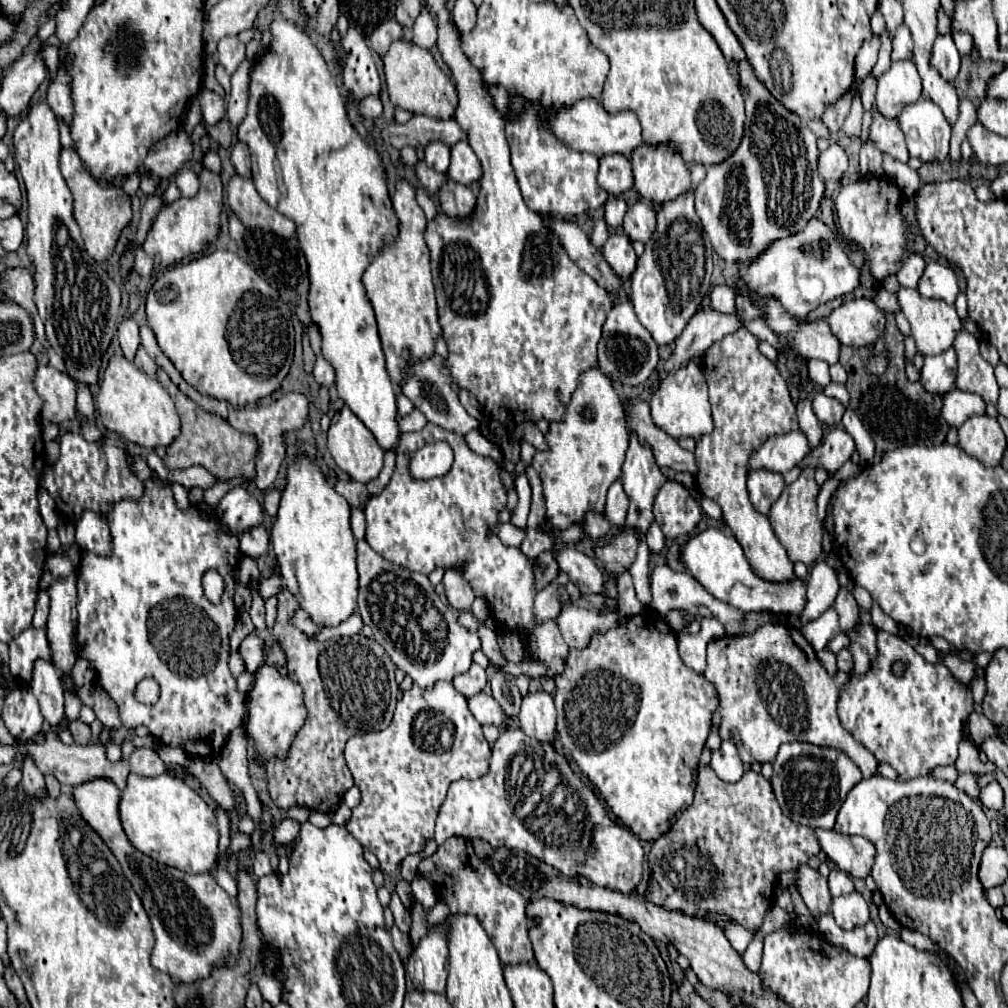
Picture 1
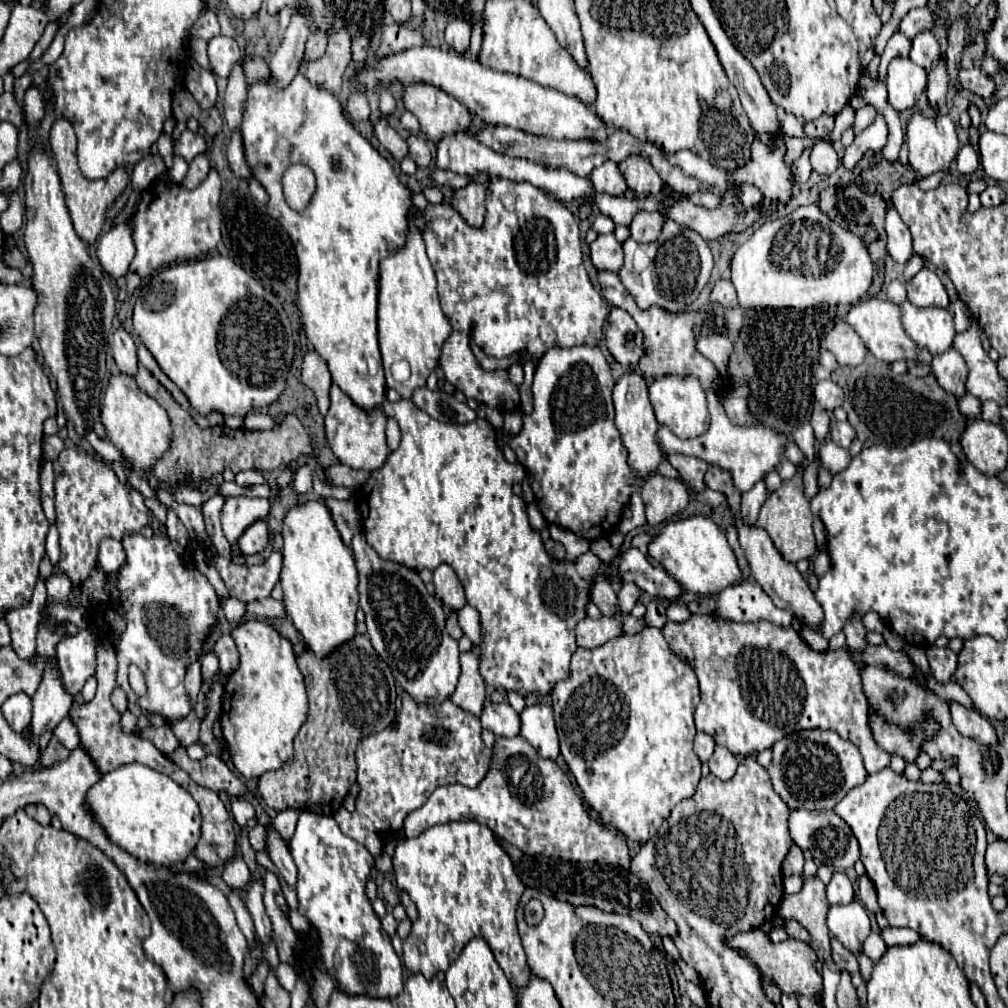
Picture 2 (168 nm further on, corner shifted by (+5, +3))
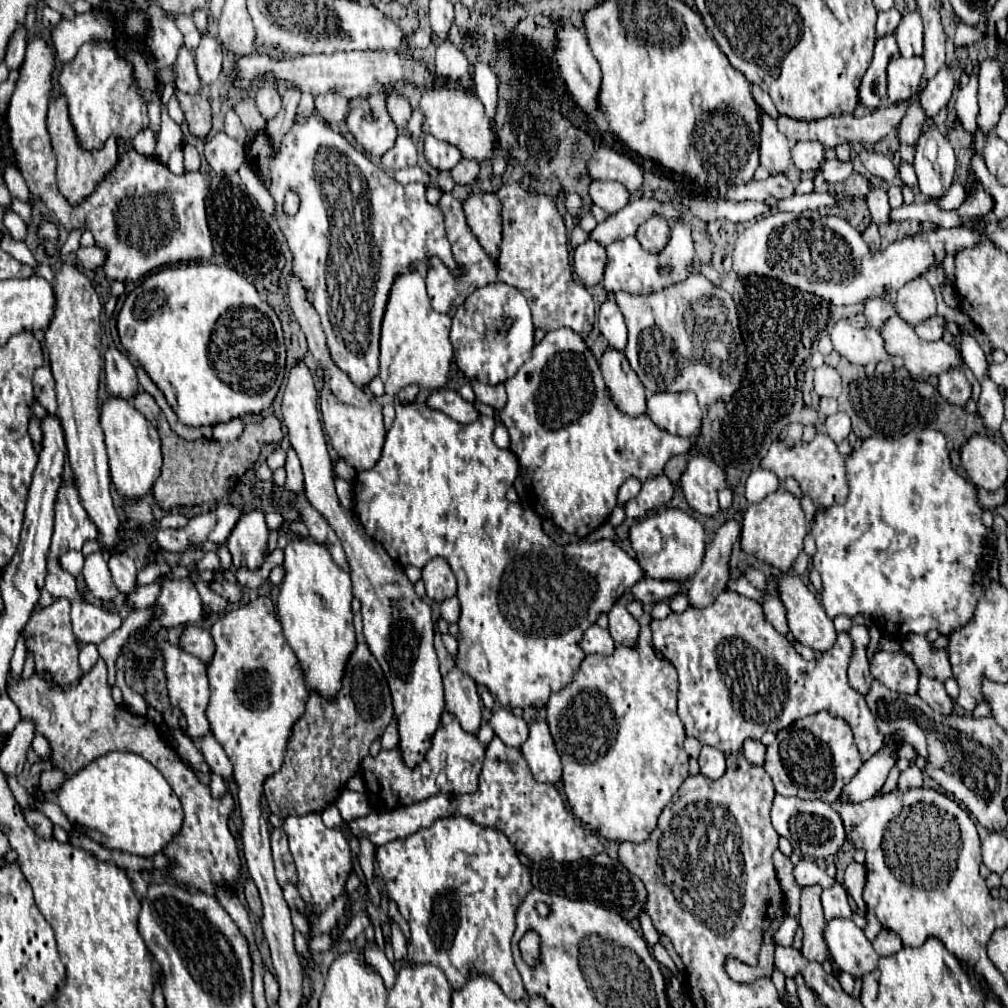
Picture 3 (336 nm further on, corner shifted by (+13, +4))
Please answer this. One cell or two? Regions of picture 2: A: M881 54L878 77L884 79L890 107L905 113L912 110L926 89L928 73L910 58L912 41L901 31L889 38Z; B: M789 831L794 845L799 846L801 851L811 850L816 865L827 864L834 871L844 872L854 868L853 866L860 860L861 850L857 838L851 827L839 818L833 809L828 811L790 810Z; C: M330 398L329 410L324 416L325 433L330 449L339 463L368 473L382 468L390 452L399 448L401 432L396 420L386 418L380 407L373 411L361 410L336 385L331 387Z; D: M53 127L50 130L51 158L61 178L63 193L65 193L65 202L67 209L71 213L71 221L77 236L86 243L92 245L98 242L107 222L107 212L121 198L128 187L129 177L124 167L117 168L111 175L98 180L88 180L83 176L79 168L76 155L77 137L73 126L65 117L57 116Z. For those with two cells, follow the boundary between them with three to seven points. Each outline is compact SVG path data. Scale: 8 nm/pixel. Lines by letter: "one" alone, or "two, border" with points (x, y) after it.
A: two, border (909, 57), (896, 57), (887, 66), (885, 79)
B: one
C: two, border (388, 419), (385, 423), (384, 433), (389, 453)
D: one

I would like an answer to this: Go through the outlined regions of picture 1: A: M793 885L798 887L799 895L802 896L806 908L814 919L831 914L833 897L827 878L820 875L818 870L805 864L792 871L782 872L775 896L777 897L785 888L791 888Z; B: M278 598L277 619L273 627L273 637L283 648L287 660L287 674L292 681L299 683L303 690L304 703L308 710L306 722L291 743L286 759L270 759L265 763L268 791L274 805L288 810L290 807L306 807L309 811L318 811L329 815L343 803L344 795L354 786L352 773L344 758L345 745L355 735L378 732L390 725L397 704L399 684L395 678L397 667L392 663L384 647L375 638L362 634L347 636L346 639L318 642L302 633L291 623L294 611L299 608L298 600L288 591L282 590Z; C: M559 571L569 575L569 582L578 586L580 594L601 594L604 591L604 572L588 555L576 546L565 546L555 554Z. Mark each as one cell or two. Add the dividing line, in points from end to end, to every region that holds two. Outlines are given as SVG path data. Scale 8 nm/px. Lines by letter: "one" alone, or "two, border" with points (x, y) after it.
A: one
B: one
C: one

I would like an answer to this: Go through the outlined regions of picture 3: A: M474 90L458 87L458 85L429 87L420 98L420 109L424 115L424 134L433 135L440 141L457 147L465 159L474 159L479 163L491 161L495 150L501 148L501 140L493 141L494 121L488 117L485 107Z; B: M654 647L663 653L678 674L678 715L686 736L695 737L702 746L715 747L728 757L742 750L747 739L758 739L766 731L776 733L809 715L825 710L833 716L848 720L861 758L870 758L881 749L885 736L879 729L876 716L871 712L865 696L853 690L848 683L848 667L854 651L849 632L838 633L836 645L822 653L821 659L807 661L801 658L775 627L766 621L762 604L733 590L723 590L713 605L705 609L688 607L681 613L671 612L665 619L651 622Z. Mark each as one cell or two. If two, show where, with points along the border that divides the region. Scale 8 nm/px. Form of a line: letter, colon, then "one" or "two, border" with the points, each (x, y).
A: one
B: one

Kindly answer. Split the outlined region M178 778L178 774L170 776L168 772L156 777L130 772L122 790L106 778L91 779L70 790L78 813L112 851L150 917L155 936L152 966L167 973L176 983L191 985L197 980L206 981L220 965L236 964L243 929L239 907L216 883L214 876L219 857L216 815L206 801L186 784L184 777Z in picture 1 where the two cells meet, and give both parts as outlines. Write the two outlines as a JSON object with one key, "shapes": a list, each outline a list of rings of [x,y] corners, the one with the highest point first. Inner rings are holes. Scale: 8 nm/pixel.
{"shapes":[[[[130,772],[126,779],[126,787],[121,790],[118,804],[120,824],[130,844],[134,848],[148,855],[154,861],[169,867],[176,867],[180,871],[190,874],[214,873],[219,857],[219,832],[214,811],[206,805],[206,801],[194,789],[186,784],[184,777],[176,774],[170,776],[168,772],[156,777],[146,777]]],[[[94,778],[70,790],[78,813],[112,851],[150,917],[155,936],[152,966],[167,973],[176,983],[191,985],[197,980],[206,981],[220,965],[236,964],[243,935],[239,907],[216,883],[214,873],[185,873],[160,864],[134,848],[118,816],[121,789],[110,779]]]]}

